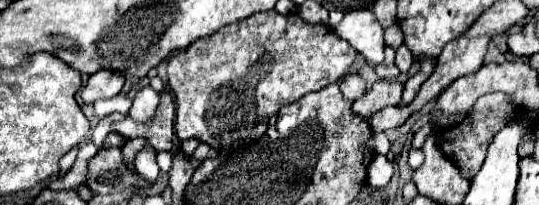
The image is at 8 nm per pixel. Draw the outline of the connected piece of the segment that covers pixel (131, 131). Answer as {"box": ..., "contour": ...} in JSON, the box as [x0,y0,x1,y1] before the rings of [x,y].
{"box":[114,90,174,152],"contour":[[[164,90],[160,94],[160,104],[154,120],[150,124],[140,124],[132,118],[124,118],[122,122],[114,124],[114,132],[124,134],[126,138],[148,138],[150,144],[160,152],[160,150],[172,150],[174,144],[174,100],[172,96]]]}

